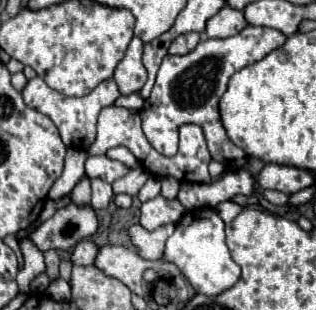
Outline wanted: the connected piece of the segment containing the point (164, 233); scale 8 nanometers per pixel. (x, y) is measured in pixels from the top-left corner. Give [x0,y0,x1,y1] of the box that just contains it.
[129,225,175,259]

